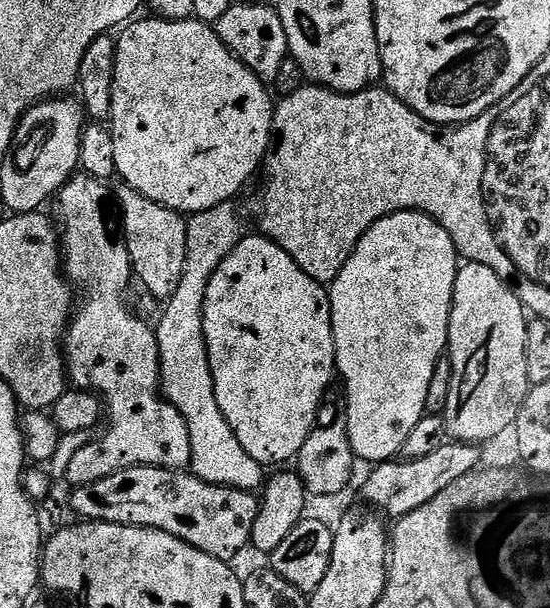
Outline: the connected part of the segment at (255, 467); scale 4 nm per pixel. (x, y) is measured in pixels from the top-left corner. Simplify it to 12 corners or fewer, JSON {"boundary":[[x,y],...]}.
{"boundary":[[234,200],[187,217],[181,284],[157,324],[162,396],[190,472],[255,491],[265,469],[217,407],[205,291],[245,236]]}

